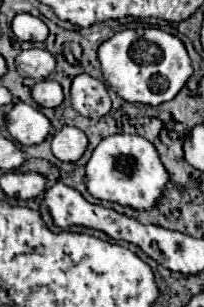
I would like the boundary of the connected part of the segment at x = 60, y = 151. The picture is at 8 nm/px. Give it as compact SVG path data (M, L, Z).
M63 126L51 140L53 156L61 162L77 162L87 148L87 136L73 126Z

